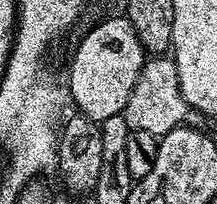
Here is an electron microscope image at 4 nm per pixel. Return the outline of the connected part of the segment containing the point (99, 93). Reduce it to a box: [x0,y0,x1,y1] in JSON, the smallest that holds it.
[69,17,144,125]

